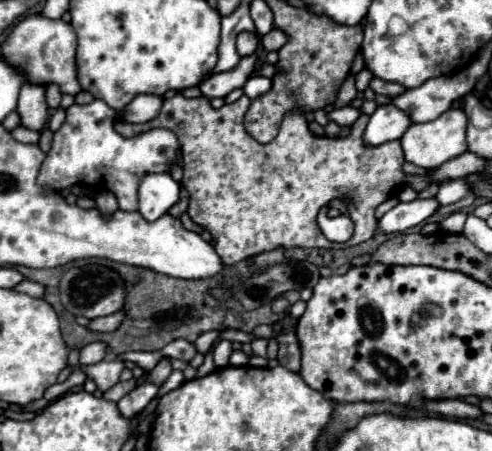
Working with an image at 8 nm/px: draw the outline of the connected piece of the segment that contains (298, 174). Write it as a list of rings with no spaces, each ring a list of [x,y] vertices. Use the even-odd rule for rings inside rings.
[[[176,93],[172,99],[166,99],[162,105],[162,111],[158,117],[144,124],[131,124],[124,121],[115,121],[115,130],[124,137],[138,135],[140,131],[152,129],[152,127],[168,127],[174,131],[182,143],[182,149],[186,151],[186,179],[182,179],[182,187],[190,195],[188,215],[194,223],[206,227],[214,237],[214,249],[220,255],[220,259],[226,265],[240,263],[244,259],[250,259],[254,255],[260,255],[264,251],[274,251],[278,247],[292,249],[292,247],[352,247],[358,243],[368,241],[376,233],[376,217],[374,209],[386,201],[396,189],[410,185],[416,191],[422,191],[428,181],[418,175],[404,175],[402,163],[404,153],[400,147],[400,141],[382,143],[378,147],[366,147],[362,143],[362,133],[368,121],[368,115],[360,115],[356,121],[356,127],[352,127],[352,133],[344,139],[330,139],[330,137],[314,137],[308,131],[306,111],[290,111],[284,115],[280,131],[274,141],[262,145],[256,139],[252,139],[244,129],[244,103],[250,103],[248,97],[240,97],[236,103],[224,105],[220,109],[212,109],[210,101],[206,97],[200,99],[188,99],[182,93]],[[350,195],[350,207],[352,223],[354,223],[354,235],[350,241],[338,245],[328,241],[322,231],[318,229],[316,215],[318,209],[324,207],[330,199],[342,199]]]

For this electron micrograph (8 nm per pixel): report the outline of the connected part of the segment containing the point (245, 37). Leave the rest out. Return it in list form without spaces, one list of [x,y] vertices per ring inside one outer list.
[[[242,31],[242,33],[238,35],[236,49],[238,49],[238,53],[240,53],[242,57],[246,57],[246,55],[254,53],[254,51],[256,51],[256,47],[258,47],[258,37],[256,37],[254,33],[250,33],[250,31]]]

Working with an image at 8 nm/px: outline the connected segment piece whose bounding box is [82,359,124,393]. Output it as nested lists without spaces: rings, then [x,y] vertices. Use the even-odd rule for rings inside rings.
[[[120,359],[100,361],[96,365],[82,367],[82,371],[96,383],[98,391],[102,391],[102,393],[118,383],[118,377],[120,377],[122,369],[124,369],[124,361],[120,361]]]

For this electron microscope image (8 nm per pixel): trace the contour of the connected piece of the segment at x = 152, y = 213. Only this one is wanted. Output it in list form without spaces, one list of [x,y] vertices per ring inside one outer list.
[[[150,173],[140,181],[138,199],[140,215],[152,223],[180,201],[180,185],[170,177],[170,173]]]

